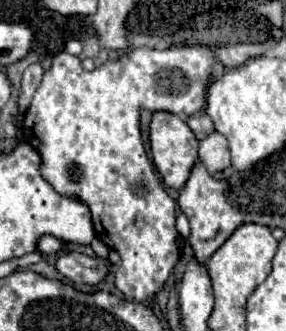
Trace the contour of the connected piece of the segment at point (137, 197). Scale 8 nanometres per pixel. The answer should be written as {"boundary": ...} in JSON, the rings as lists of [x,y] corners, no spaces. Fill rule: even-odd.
{"boundary":[[[184,46],[166,50],[138,48],[120,56],[118,60],[94,68],[92,72],[82,68],[78,56],[58,52],[52,58],[50,70],[44,72],[34,100],[24,114],[22,130],[26,140],[42,156],[42,176],[58,194],[80,198],[84,204],[88,204],[94,228],[98,228],[98,238],[120,254],[122,266],[116,272],[116,288],[128,300],[142,302],[156,294],[178,262],[178,232],[174,228],[176,202],[160,186],[160,180],[154,174],[154,166],[146,156],[138,110],[166,110],[172,114],[182,112],[186,118],[200,112],[206,104],[206,86],[212,82],[216,66],[218,60],[214,58],[214,50],[210,46]],[[72,166],[80,170],[78,180],[70,178]]]}

